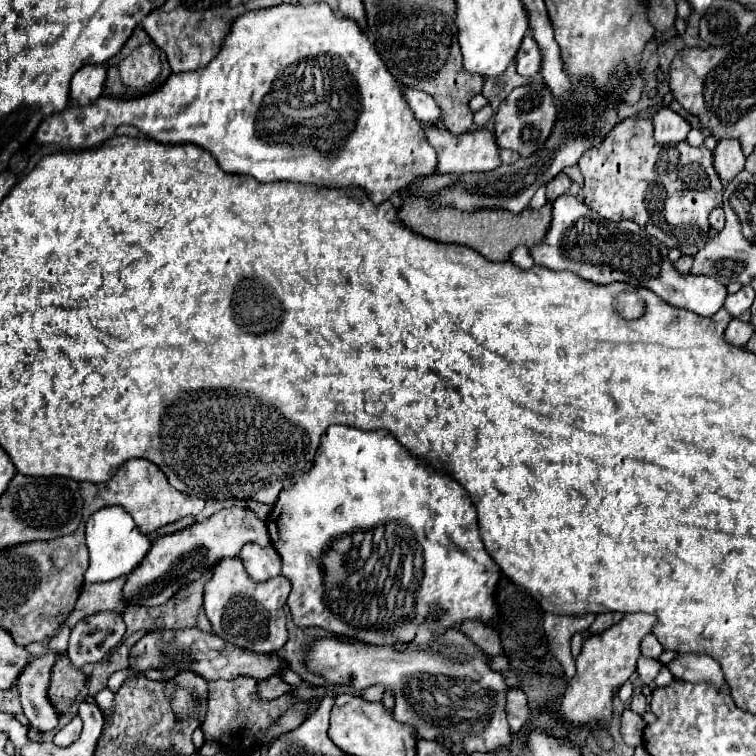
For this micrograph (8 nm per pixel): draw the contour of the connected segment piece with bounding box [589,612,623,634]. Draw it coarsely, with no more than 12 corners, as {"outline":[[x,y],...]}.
{"outline":[[619,612],[597,614],[591,634],[603,632],[623,618]]}

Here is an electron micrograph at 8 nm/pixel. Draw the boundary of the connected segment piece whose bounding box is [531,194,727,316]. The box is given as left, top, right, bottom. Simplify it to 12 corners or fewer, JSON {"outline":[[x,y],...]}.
{"outline":[[581,196],[553,202],[535,264],[649,288],[713,316],[727,290],[681,274],[663,242]]}

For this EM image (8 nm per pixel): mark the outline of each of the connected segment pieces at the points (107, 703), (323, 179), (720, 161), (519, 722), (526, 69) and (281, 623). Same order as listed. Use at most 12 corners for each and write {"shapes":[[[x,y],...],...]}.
{"shapes":[[[101,690],[95,704],[103,712],[105,724],[113,708],[113,692]],[[327,4],[239,16],[137,98],[35,146],[121,124],[229,174],[363,188],[437,156],[375,46]],[[719,140],[713,164],[731,182],[745,166],[739,140]],[[519,688],[507,692],[507,720],[517,734],[531,718],[527,696]],[[531,32],[525,34],[515,56],[517,72],[533,76],[539,72],[539,46]],[[219,560],[203,610],[219,638],[271,654],[287,642],[285,576],[259,584]]]}

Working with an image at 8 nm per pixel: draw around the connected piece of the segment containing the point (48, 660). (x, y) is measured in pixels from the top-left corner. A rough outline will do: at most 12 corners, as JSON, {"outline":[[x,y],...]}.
{"outline":[[53,652],[31,658],[17,680],[29,728],[57,726],[47,698]]}

